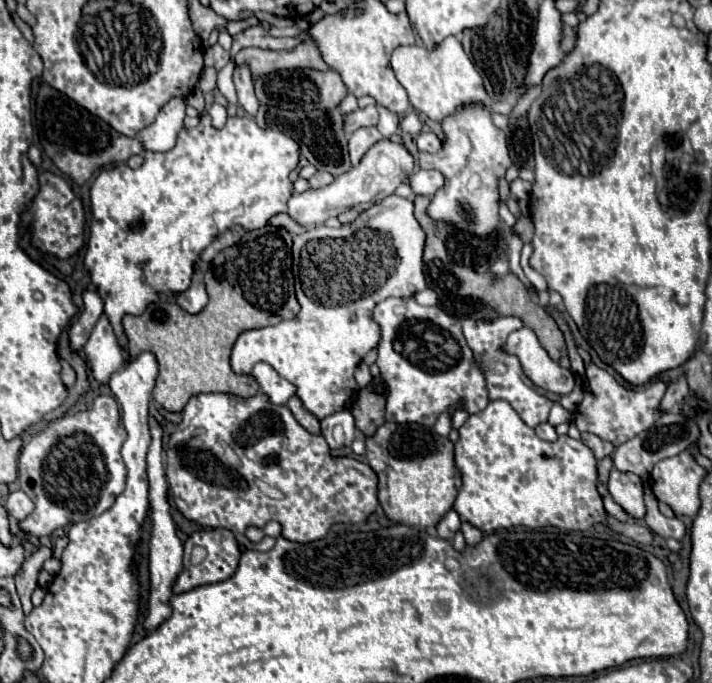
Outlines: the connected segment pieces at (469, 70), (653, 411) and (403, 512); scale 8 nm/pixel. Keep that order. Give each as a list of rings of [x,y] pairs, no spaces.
[[[449,35],[435,49],[427,49],[423,45],[397,47],[391,55],[391,69],[395,71],[397,81],[405,87],[409,103],[415,107],[415,111],[425,113],[433,121],[441,121],[467,103],[489,105],[489,95],[483,89],[483,79],[455,35]]]
[[[589,363],[585,397],[575,411],[575,425],[581,433],[589,431],[589,433],[599,435],[601,439],[609,439],[613,445],[621,445],[633,439],[635,435],[647,431],[663,415],[659,405],[667,387],[669,387],[667,381],[653,381],[647,387],[629,389],[629,387],[619,385],[615,377],[609,375],[605,369],[597,367],[595,363]]]
[[[385,423],[367,443],[367,463],[379,475],[379,503],[387,517],[395,523],[409,523],[415,527],[437,525],[443,513],[453,507],[461,487],[461,473],[455,465],[453,443],[435,433],[435,429],[407,423]]]

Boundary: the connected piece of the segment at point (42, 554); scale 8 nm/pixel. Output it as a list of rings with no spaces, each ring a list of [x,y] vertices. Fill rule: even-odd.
[[[39,547],[29,559],[25,559],[23,567],[19,569],[19,573],[15,575],[15,583],[17,583],[17,591],[19,591],[19,597],[21,597],[21,603],[23,603],[23,611],[25,615],[33,609],[33,603],[31,603],[31,593],[33,589],[37,587],[37,575],[43,567],[43,561],[51,557],[51,549],[49,547]]]

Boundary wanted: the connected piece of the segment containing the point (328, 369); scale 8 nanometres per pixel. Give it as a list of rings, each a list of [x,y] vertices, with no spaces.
[[[399,195],[385,197],[363,211],[353,223],[341,225],[339,229],[319,225],[307,229],[303,235],[297,235],[293,239],[293,269],[301,311],[295,319],[281,321],[273,327],[243,331],[233,345],[233,371],[251,373],[255,363],[267,361],[281,377],[297,387],[297,397],[319,419],[347,409],[359,393],[353,373],[363,357],[379,343],[379,327],[373,325],[371,309],[387,297],[413,297],[415,293],[427,289],[423,275],[423,247],[425,231],[413,215],[413,201]]]

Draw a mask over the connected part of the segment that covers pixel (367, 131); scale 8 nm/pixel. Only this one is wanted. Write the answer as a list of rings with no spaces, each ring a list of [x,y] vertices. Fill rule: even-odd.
[[[363,127],[357,129],[353,135],[349,135],[349,157],[351,165],[359,165],[361,157],[367,153],[371,145],[375,145],[383,135],[379,133],[377,127]]]

